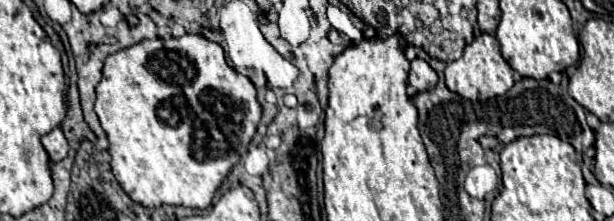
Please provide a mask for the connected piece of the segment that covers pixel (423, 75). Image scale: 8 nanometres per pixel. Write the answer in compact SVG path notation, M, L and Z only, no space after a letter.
M415 58L411 62L411 70L409 70L409 84L413 88L417 88L419 92L433 90L435 84L437 84L437 74L435 74L435 70L425 60Z

